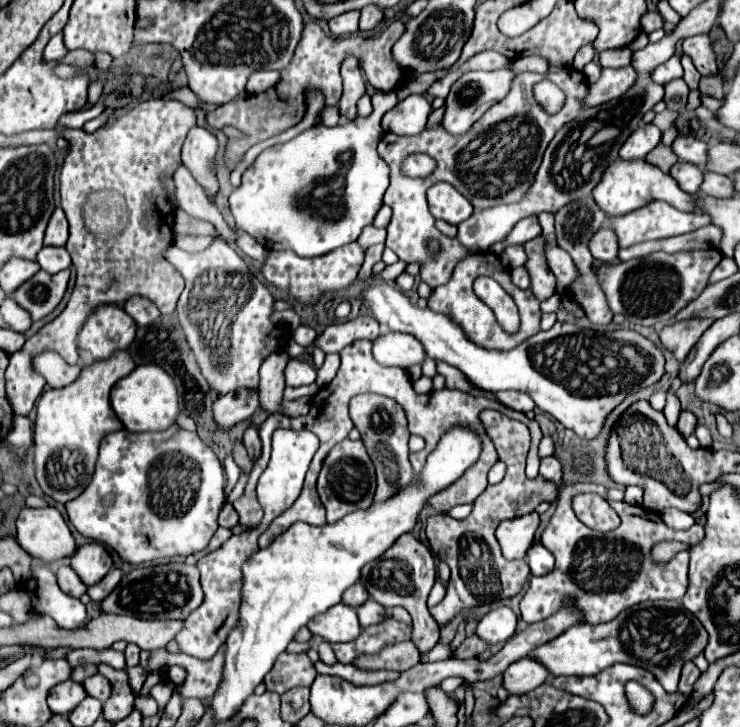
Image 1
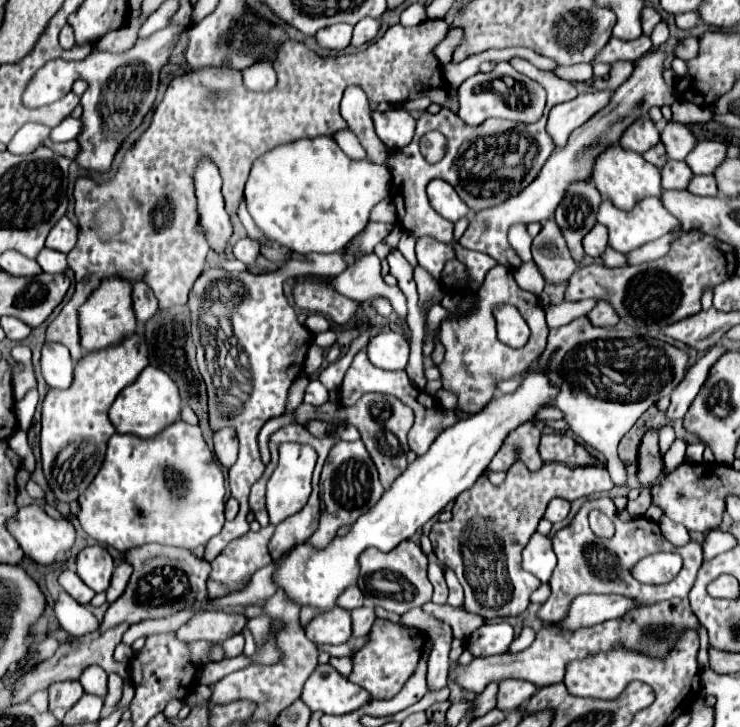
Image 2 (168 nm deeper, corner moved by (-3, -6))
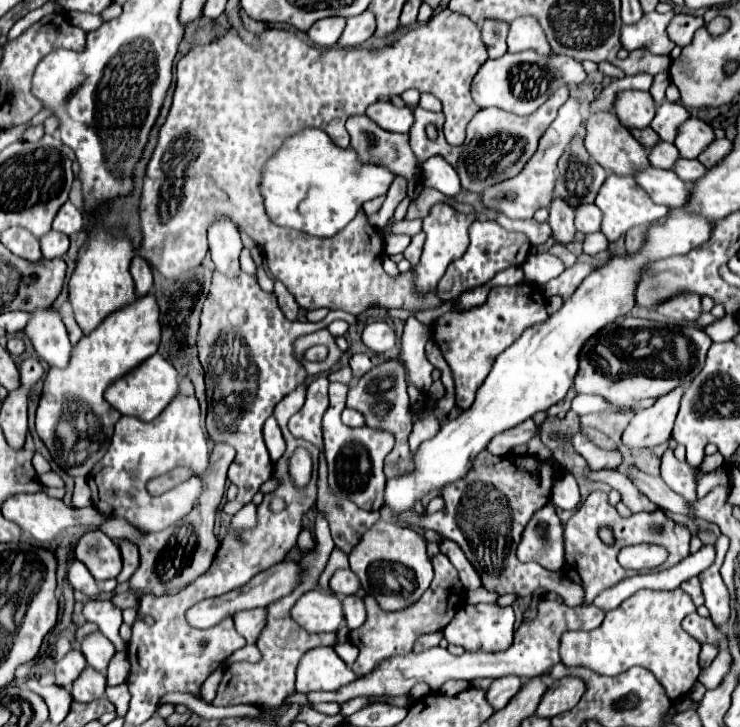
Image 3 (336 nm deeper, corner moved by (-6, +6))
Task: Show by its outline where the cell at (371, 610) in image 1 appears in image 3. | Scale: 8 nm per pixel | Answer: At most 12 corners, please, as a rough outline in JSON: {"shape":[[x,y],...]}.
{"shape":[[344,596],[344,618],[350,630],[366,620],[364,600],[360,596]]}

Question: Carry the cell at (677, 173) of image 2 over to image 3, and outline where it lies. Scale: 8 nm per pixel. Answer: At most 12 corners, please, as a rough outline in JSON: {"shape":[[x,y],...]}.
{"shape":[[658,142],[650,150],[654,168],[672,170],[678,160],[674,144]]}

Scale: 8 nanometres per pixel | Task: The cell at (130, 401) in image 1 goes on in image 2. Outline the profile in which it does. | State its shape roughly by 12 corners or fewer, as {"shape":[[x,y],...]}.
{"shape":[[147,366],[109,408],[121,434],[151,438],[179,418],[175,382]]}

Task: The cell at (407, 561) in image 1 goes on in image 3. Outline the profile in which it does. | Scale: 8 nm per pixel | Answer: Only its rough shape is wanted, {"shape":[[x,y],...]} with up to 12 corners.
{"shape":[[378,520],[350,568],[384,610],[408,608],[434,576],[424,536]]}

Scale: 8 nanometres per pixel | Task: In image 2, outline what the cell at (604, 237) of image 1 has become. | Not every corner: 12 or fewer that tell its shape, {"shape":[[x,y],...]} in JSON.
{"shape":[[595,224],[583,238],[589,256],[599,258],[607,248],[607,228]]}

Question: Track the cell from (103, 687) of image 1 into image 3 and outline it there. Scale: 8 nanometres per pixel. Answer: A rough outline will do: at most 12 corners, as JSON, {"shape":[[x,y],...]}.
{"shape":[[100,632],[80,644],[88,666],[106,674],[114,646]]}

